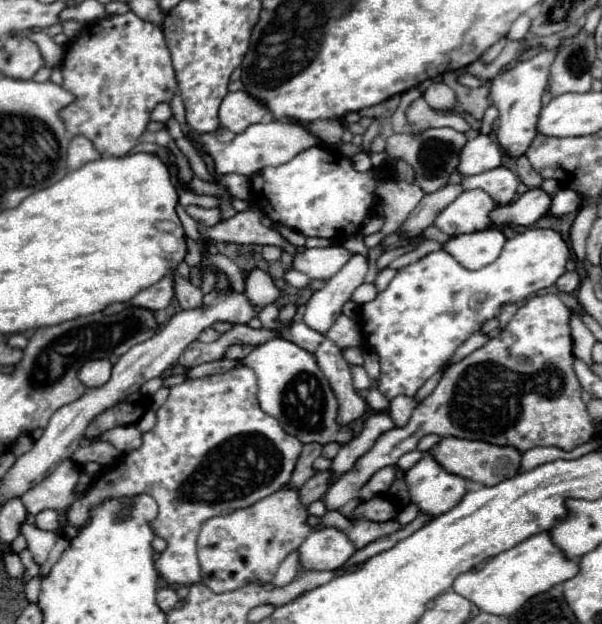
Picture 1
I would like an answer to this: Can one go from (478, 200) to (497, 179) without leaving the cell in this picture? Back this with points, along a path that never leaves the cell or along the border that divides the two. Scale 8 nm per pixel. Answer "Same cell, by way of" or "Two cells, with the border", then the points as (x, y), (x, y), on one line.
Two cells, with the border (464, 190), (482, 189), (483, 191), (485, 191), (485, 193), (488, 193), (493, 198), (493, 201), (495, 201), (495, 203), (498, 206)

